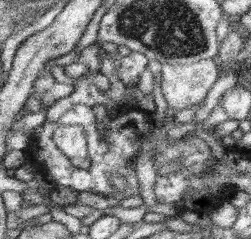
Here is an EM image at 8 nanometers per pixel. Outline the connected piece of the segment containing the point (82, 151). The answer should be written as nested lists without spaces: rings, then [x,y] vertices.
[[[72,125],[58,127],[53,134],[53,141],[74,166],[79,169],[90,168],[87,134],[82,127]]]

